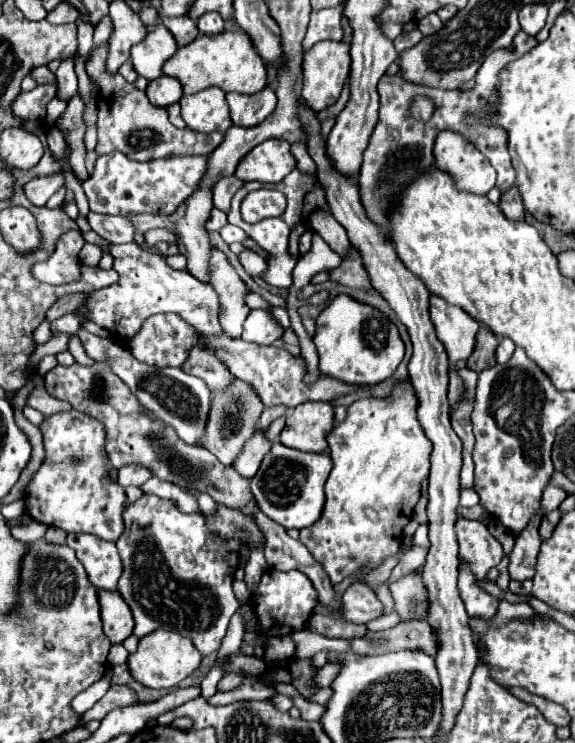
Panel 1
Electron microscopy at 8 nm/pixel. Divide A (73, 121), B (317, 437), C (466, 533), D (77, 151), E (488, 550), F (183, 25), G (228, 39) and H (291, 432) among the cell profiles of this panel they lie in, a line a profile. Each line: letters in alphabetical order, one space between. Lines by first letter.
A D
B H
C E
F
G

